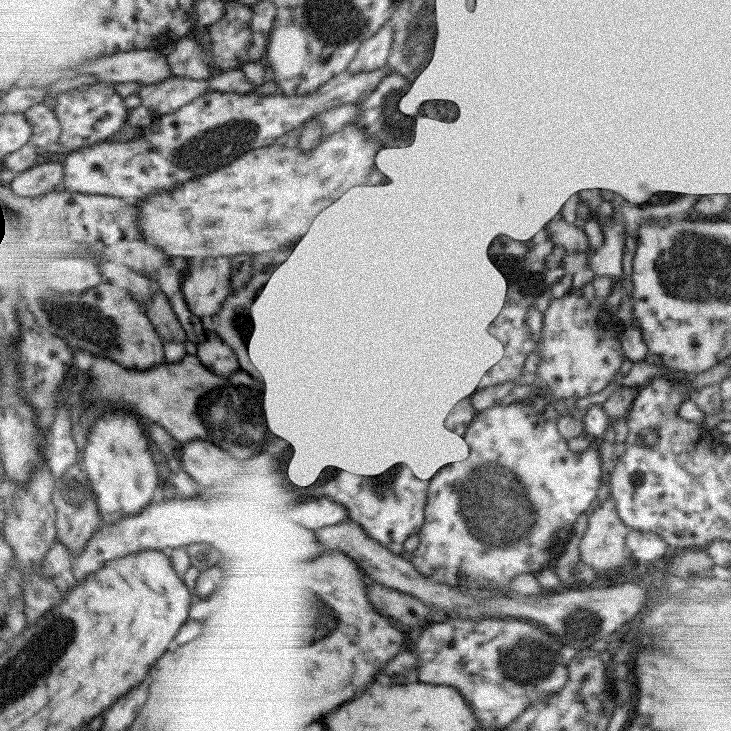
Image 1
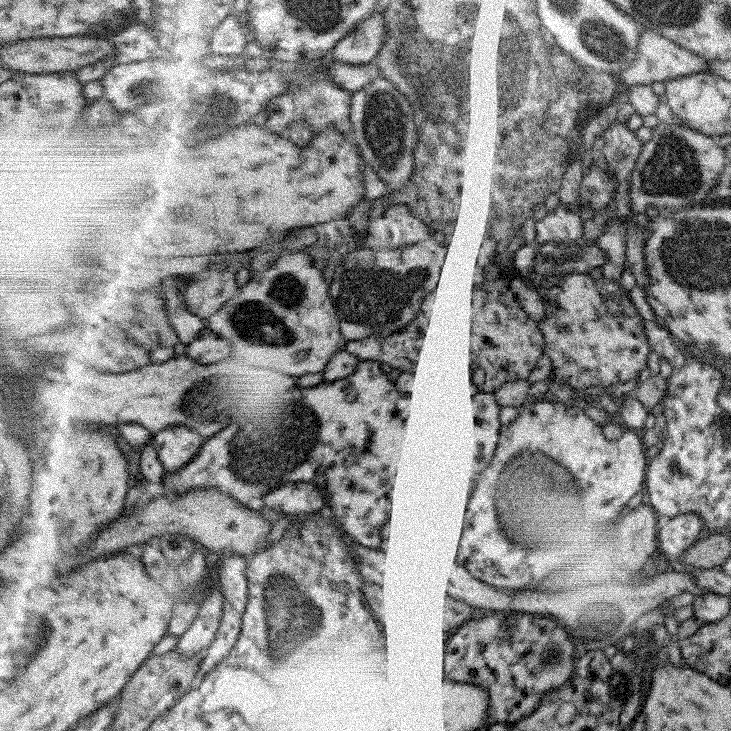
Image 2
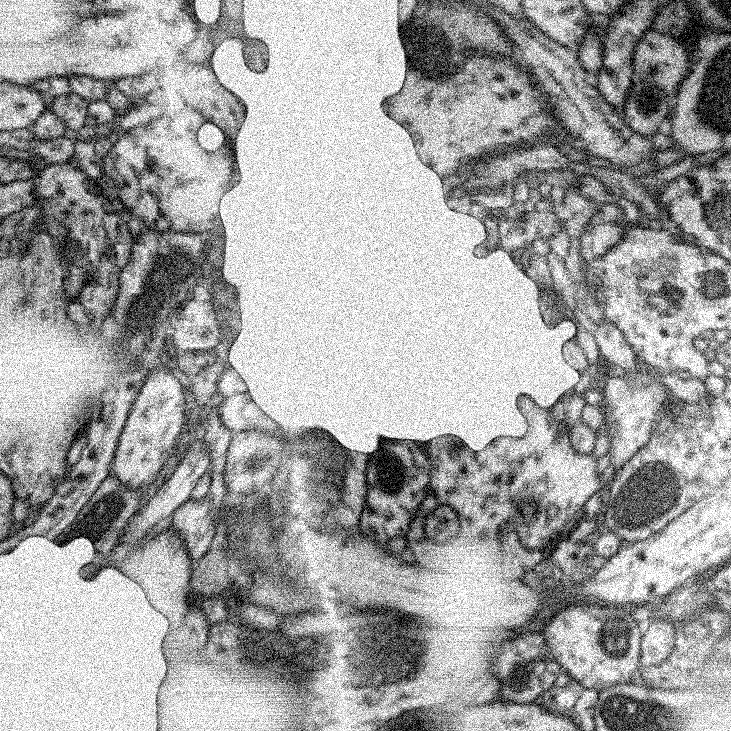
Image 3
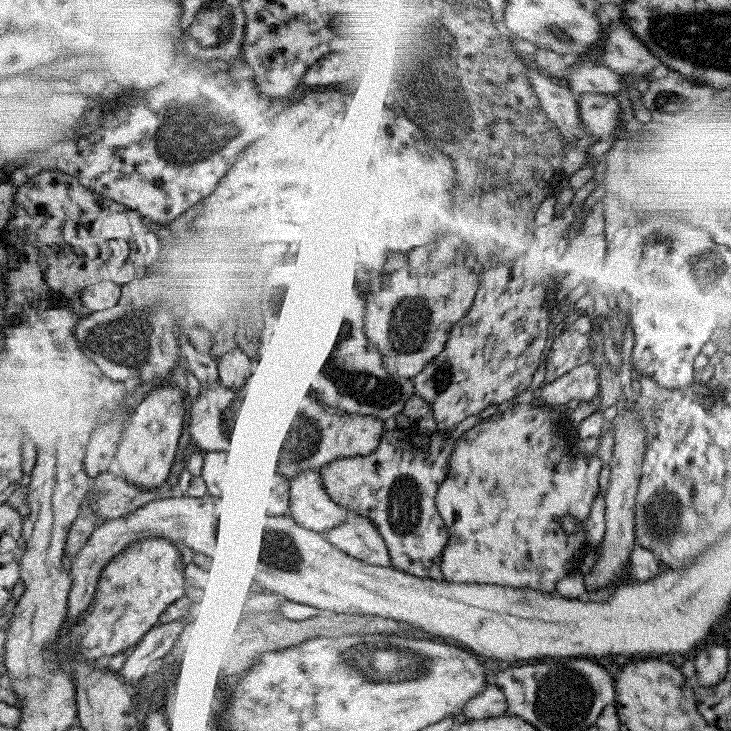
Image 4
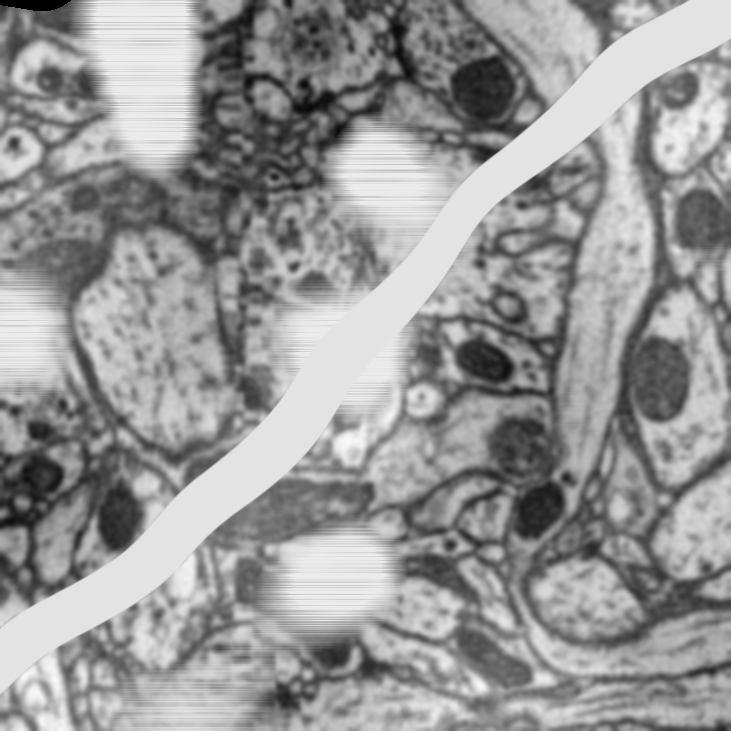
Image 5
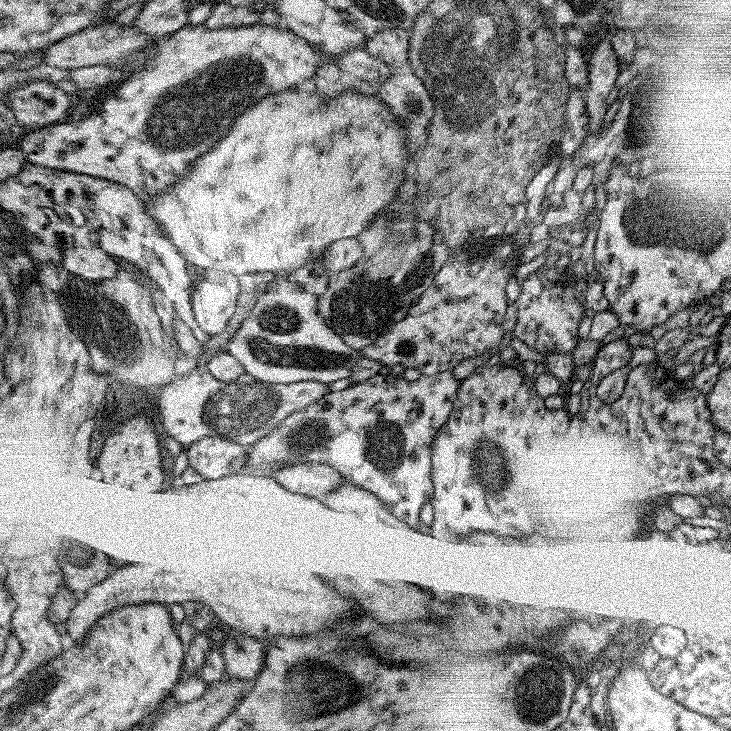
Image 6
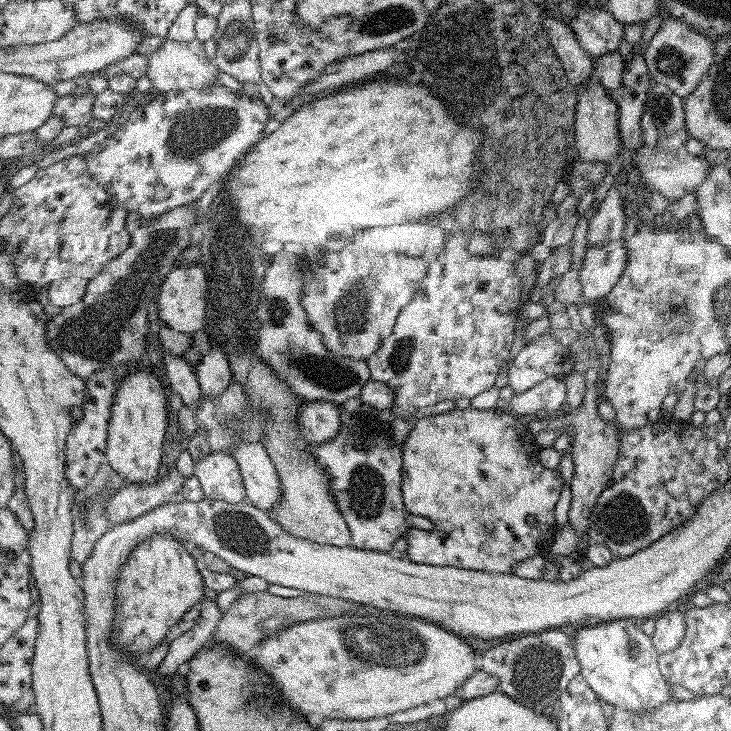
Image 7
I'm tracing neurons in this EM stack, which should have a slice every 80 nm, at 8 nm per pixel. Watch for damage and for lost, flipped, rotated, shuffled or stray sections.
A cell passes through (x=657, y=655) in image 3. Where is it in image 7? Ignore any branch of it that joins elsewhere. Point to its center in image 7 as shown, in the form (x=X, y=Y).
(x=669, y=632)

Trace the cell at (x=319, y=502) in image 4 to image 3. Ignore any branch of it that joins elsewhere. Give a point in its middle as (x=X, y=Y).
(x=242, y=412)

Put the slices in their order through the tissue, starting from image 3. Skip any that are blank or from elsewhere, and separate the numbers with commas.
3, 5, 7, 4, 6, 1, 2

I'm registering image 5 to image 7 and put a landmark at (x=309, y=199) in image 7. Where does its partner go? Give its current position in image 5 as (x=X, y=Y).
(x=196, y=392)

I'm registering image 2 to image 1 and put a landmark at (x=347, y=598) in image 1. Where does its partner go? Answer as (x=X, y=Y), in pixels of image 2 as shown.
(x=329, y=594)

